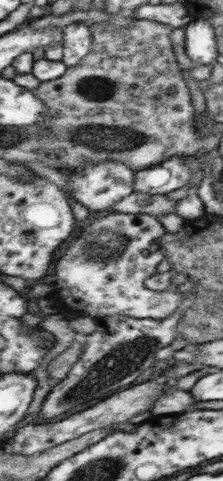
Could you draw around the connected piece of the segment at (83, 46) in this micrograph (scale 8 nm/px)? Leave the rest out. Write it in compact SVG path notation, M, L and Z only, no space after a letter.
M75 22L63 29L63 59L62 62L69 68L79 65L95 46L93 29L85 23Z

